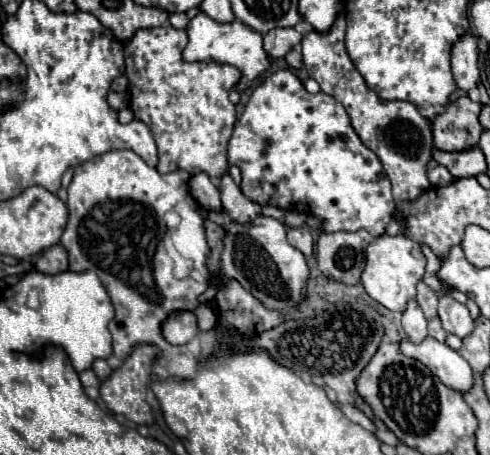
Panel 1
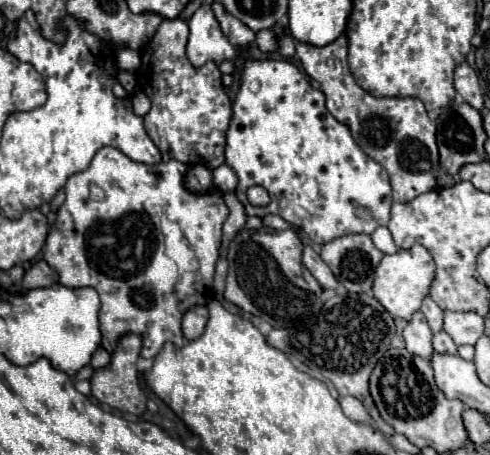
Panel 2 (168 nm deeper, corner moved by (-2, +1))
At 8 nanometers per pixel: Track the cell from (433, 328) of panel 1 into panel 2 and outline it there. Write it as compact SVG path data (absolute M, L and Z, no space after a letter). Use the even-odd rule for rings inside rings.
M439 331L433 335L433 347L437 353L443 353L443 355L455 355L457 353L457 345L451 341L451 337L445 331Z

